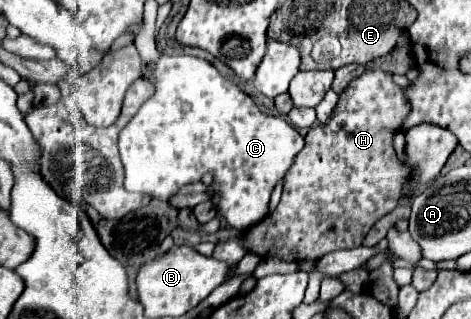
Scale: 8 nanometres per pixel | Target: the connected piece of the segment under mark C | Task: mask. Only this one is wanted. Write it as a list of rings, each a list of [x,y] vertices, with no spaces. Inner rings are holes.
[[[160,54],[158,60],[148,66],[148,72],[150,76],[146,78],[154,84],[154,94],[144,102],[144,110],[138,110],[118,136],[118,150],[126,172],[124,188],[168,202],[186,184],[200,182],[204,174],[212,174],[212,188],[220,198],[220,216],[240,232],[246,230],[246,226],[260,222],[264,218],[264,204],[268,204],[276,182],[284,178],[292,158],[304,148],[302,134],[284,118],[260,112],[246,92],[198,56]]]

